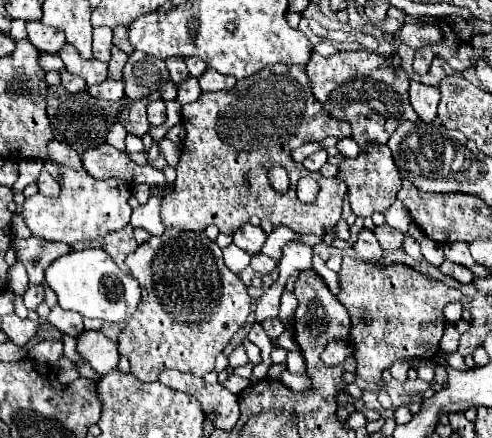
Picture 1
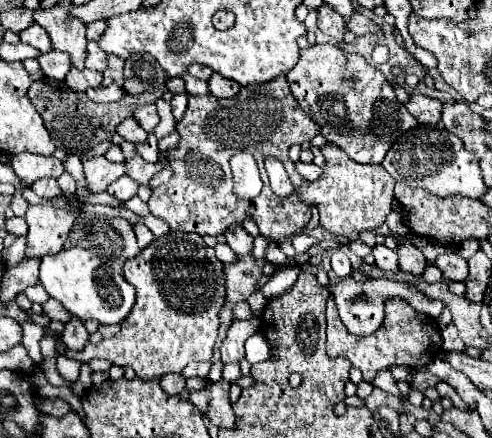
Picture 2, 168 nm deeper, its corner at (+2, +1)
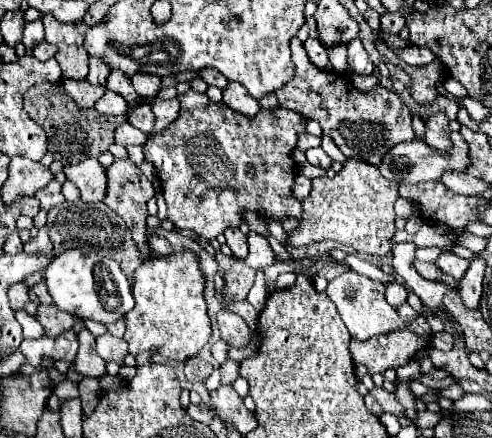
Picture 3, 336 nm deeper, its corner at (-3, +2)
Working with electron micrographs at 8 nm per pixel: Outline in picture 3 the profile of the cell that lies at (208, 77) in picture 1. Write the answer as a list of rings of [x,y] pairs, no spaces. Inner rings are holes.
[[[229,82],[229,86],[223,90],[223,102],[231,110],[235,110],[247,118],[253,118],[261,110],[259,102],[239,82]]]

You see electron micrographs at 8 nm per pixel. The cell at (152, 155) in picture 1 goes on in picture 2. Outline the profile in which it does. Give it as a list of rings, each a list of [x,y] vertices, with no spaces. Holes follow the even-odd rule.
[[[135,155],[124,161],[127,165],[126,174],[138,183],[150,183],[152,177],[162,171],[162,167],[160,167],[160,163],[149,163],[141,158],[139,155]]]

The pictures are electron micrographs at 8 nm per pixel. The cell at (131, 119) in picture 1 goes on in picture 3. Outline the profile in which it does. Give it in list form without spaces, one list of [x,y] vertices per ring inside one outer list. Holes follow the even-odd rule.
[[[129,122],[119,124],[115,130],[115,144],[131,146],[131,144],[145,144],[145,142],[147,142],[147,134],[133,128]]]

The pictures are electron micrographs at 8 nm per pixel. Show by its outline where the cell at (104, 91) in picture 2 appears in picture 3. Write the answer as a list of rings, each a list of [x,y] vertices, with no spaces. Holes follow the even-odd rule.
[[[107,90],[101,100],[95,102],[95,108],[101,112],[101,114],[113,114],[113,116],[121,116],[127,112],[127,102],[119,96],[119,94],[113,94],[111,90]]]

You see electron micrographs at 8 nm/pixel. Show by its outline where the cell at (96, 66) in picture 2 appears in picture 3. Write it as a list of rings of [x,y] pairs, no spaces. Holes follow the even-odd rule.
[[[89,58],[89,74],[85,80],[89,80],[89,84],[93,86],[103,86],[107,76],[111,74],[109,66],[105,66],[99,58]]]

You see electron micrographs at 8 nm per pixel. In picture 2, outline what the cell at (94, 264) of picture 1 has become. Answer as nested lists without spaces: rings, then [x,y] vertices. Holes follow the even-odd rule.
[[[82,247],[62,249],[56,255],[44,255],[40,263],[40,283],[52,299],[60,301],[70,315],[82,321],[96,319],[102,325],[122,323],[136,303],[136,291],[124,275],[112,271],[104,259]]]

